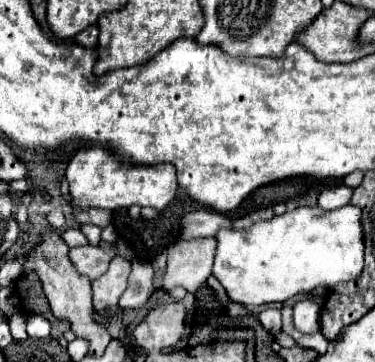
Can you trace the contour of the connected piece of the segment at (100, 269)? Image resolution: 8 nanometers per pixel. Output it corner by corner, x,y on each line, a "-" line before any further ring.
90,244
70,248
70,260
74,262
76,270
90,280
100,278
106,272
114,254
116,254
116,244
110,244
110,248
106,250
100,246
90,246

